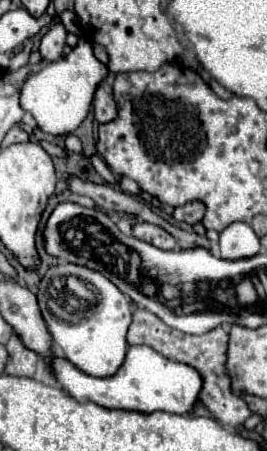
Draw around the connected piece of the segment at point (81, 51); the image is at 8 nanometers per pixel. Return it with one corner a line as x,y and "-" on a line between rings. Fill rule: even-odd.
79,40
77,48
59,62
45,64
39,72
31,74
21,86
21,108
31,112
37,126
53,136
73,132
89,114
95,88
107,76
107,66
101,64
91,50
87,40

